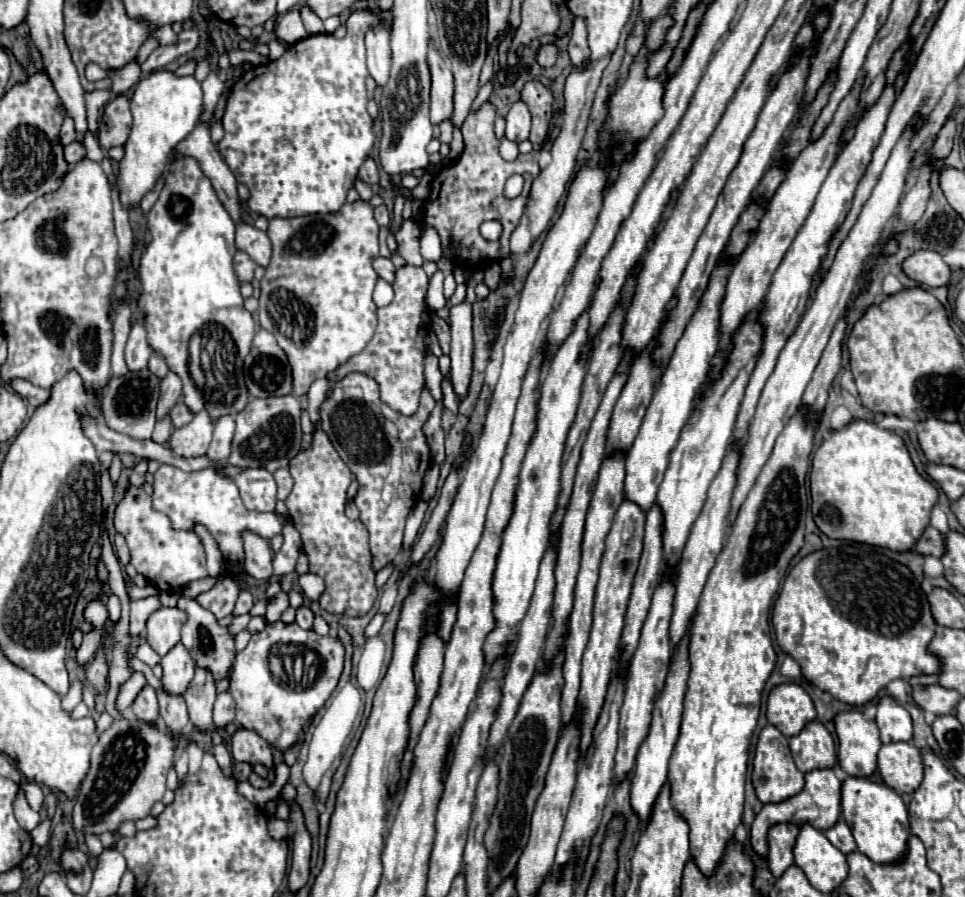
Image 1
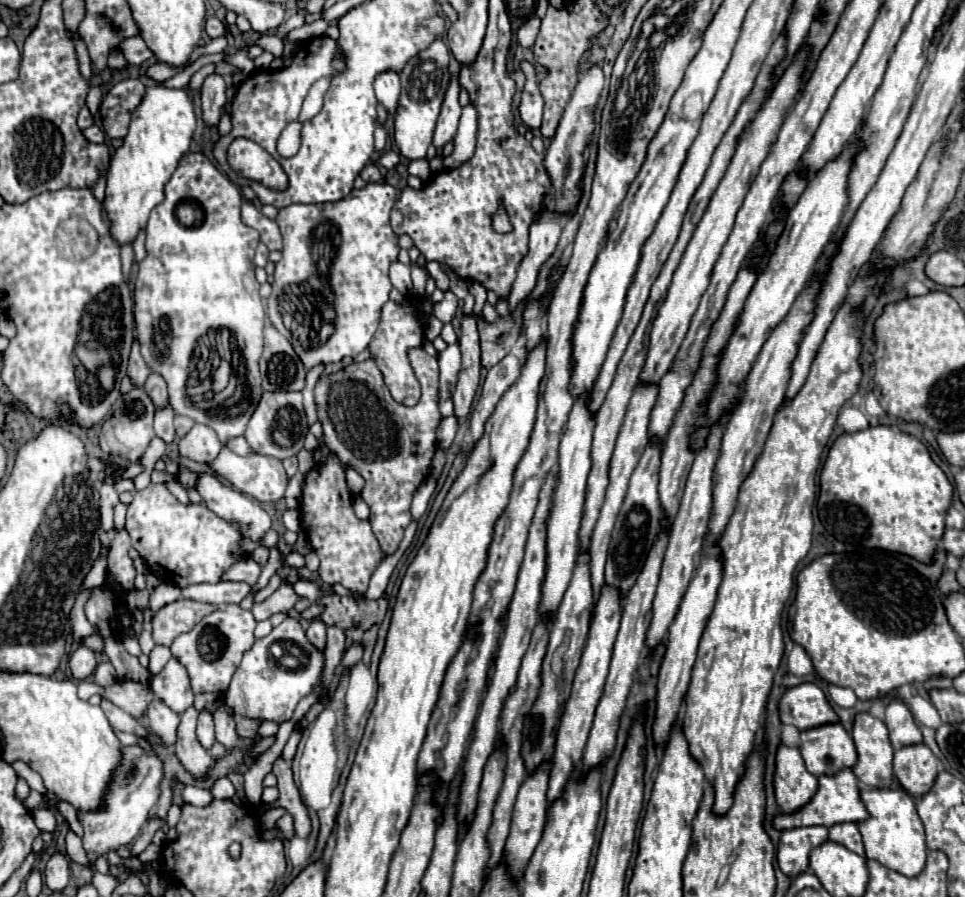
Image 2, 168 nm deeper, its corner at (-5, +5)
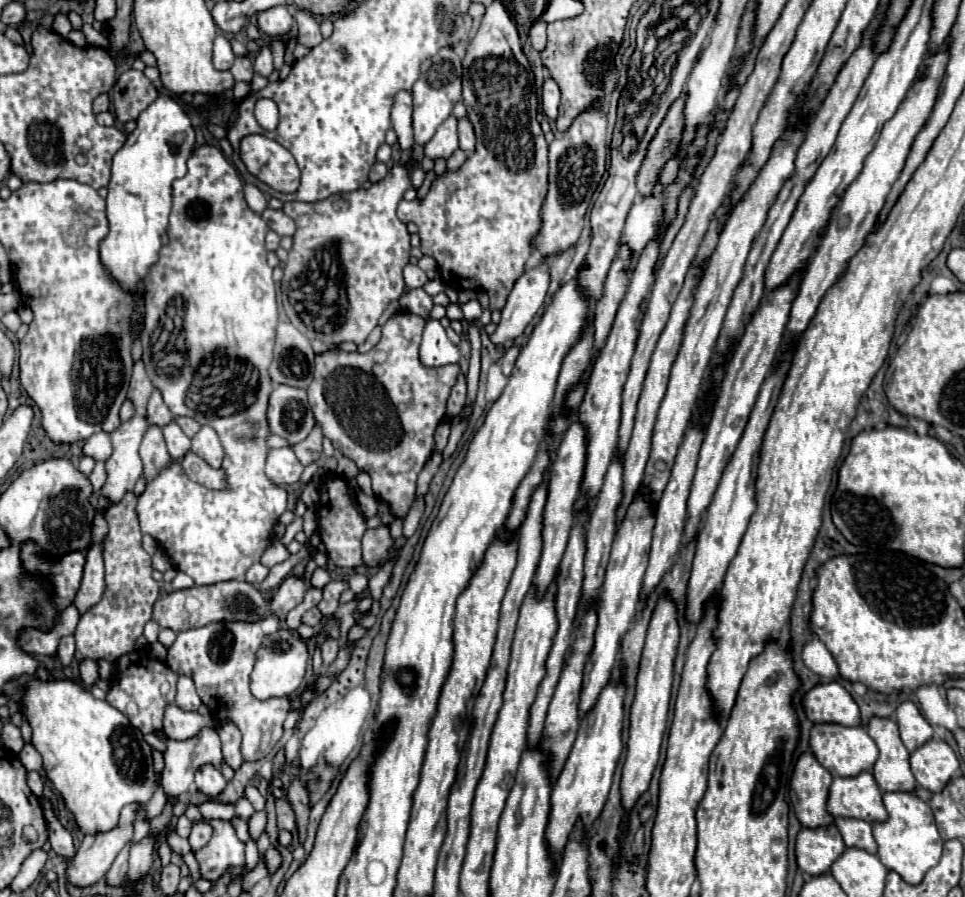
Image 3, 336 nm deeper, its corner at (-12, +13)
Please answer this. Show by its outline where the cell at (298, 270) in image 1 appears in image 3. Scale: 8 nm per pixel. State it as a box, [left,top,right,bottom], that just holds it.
[281,165,411,345]

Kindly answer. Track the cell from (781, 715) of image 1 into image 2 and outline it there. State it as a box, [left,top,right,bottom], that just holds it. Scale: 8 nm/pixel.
[780,683,838,731]

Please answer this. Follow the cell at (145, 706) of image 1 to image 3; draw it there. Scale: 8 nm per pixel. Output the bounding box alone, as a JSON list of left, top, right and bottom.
[163,703,211,741]

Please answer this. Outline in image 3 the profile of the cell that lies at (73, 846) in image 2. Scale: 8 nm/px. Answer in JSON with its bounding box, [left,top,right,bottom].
[19,745,47,779]

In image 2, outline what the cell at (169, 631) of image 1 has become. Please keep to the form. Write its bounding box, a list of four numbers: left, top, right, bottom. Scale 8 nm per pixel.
[152,599,216,645]

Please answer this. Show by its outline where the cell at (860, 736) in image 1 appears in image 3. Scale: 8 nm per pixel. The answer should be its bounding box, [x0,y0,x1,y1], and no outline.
[867,717,915,791]

